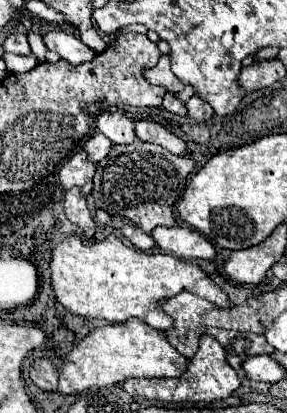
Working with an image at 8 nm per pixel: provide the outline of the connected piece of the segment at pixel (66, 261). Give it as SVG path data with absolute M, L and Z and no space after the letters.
M77 234L65 236L51 250L51 286L57 300L71 312L87 318L103 318L107 322L125 322L139 318L151 328L161 332L171 328L171 318L161 310L159 302L179 292L191 292L219 308L227 308L227 294L215 286L215 282L195 264L169 256L169 254L147 254L125 246L115 234L103 242L85 244Z

